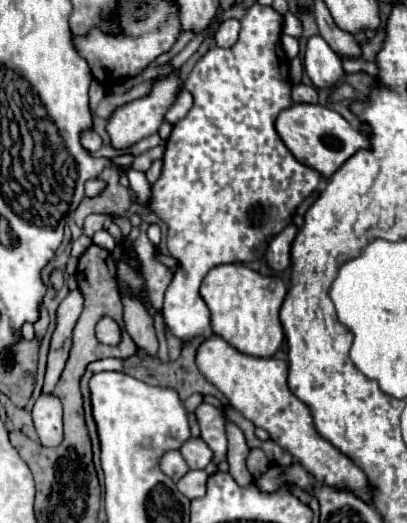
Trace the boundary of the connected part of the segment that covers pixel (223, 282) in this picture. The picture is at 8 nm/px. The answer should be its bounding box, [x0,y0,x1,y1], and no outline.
[199,264,287,358]

